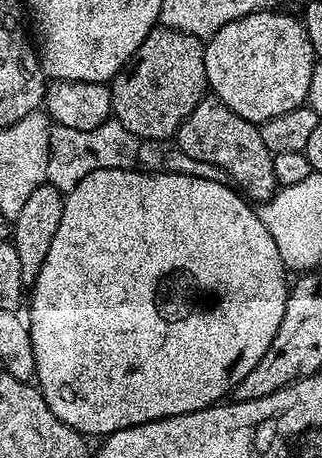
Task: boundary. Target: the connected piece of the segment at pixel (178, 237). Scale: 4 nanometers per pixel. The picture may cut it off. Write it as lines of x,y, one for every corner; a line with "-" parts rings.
129,168
98,169
84,177
70,192
65,193
64,214
60,214
60,227
56,229
56,238
52,238
52,246
48,246
48,256
44,258
44,264
40,266
40,274
35,278
28,292
28,304
30,300
28,323
32,338
32,354
36,360
36,370
34,371
36,387
41,392
44,402
48,402
48,410
52,410
52,414
56,414
56,418
60,418
60,422
64,422
64,426
72,426
72,430
81,432
87,438
93,438
93,436
105,438
111,436
116,430
140,426
144,422
163,420
173,416
183,416
196,410
204,410
211,404
219,403
223,398
229,397
233,393
234,387
240,382
244,382
244,377
249,372
256,370
256,362
260,362
260,358
264,358
268,346
272,346
272,338
276,338
276,334
280,330
280,322
286,313
288,270
282,265
280,250
276,250
276,242
272,242
272,234
268,234
264,222
260,222
257,211
251,207
245,195
239,194
229,183
208,182
208,178
192,178
165,170
159,170
159,172
136,171

